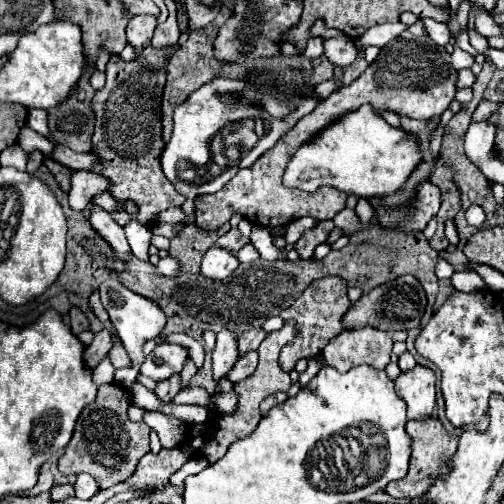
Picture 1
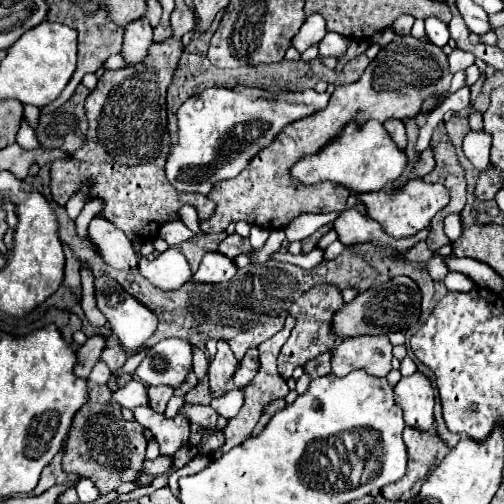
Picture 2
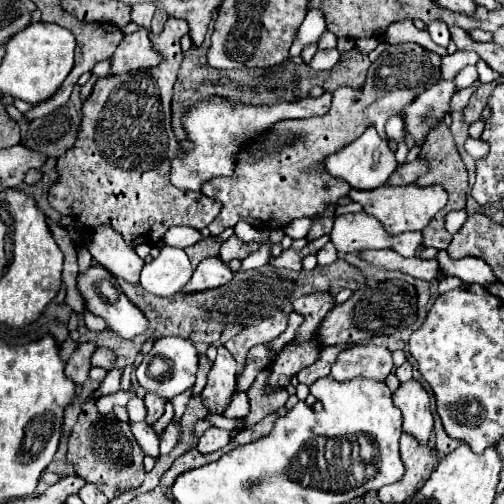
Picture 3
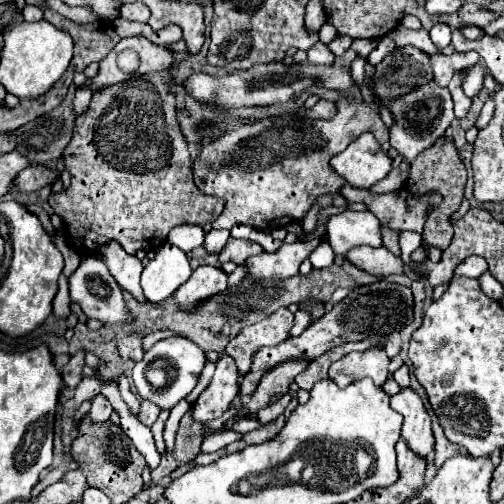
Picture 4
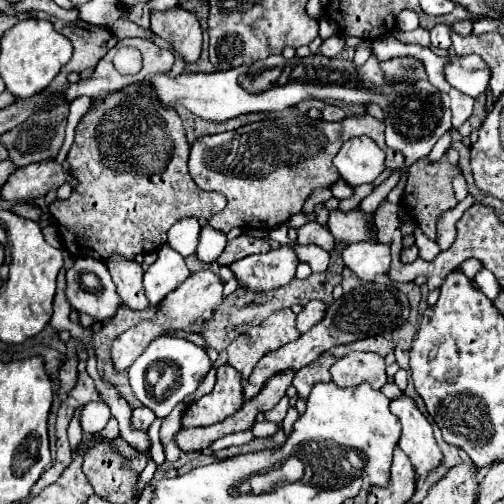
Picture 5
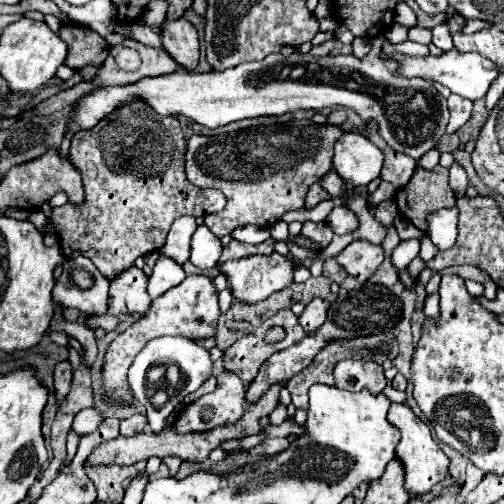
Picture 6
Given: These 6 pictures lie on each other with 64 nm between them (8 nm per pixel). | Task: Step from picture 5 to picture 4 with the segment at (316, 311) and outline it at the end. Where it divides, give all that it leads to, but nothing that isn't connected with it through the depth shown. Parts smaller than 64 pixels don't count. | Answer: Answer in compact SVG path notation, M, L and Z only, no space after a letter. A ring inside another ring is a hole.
M298 310L296 318L294 318L294 326L292 326L292 336L300 336L310 324L312 324L312 316L308 310Z

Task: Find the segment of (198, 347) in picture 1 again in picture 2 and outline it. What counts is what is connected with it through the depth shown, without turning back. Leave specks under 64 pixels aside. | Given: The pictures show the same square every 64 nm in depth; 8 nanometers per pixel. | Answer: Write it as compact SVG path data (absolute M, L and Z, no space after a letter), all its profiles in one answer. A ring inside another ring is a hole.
M194 348L194 374L196 374L198 382L202 382L206 372L208 372L208 358L206 358L206 354L202 350Z

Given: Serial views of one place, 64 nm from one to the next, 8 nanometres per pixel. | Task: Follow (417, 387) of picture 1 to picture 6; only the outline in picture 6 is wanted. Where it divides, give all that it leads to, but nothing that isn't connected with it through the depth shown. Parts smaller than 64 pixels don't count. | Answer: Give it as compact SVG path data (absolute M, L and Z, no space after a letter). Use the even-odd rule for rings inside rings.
M392 404L388 410L388 422L394 424L400 434L402 440L396 446L396 458L404 464L404 488L408 488L410 498L418 498L422 494L428 494L438 482L444 480L446 472L448 472L448 456L440 450L438 442L432 440L430 428L426 422L422 422L406 404Z

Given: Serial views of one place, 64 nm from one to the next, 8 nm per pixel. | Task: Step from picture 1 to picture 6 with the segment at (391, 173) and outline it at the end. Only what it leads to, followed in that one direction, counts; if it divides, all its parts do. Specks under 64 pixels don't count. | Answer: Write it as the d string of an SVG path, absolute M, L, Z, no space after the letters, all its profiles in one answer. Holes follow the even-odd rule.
M348 132L334 144L334 170L344 181L354 186L367 186L380 176L384 161L383 152L376 148L366 136Z

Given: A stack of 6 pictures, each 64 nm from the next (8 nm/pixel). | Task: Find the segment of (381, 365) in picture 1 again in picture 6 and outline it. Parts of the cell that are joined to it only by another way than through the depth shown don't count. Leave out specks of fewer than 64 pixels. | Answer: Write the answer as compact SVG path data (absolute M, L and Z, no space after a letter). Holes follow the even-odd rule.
M342 360L334 368L334 380L340 390L360 392L368 390L374 396L384 390L388 384L384 378L384 370L380 364L372 360Z

